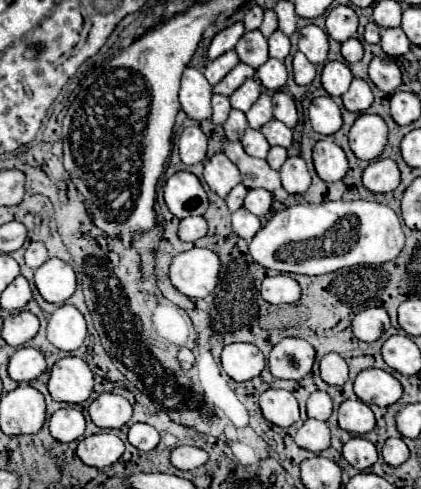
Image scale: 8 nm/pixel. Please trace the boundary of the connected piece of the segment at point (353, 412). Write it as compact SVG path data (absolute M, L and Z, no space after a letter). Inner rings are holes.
M345 400L339 406L339 426L351 434L367 434L375 428L373 410L361 400Z

